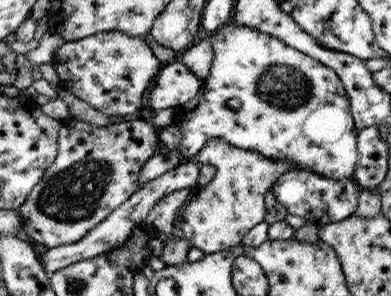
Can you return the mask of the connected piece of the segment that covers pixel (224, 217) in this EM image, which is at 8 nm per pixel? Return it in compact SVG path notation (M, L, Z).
M218 137L208 139L199 154L196 161L213 165L216 174L206 186L194 188L179 216L177 227L182 237L206 254L239 246L248 230L265 220L266 192L272 190L286 172L301 169L289 161L275 161L257 151L234 147Z

